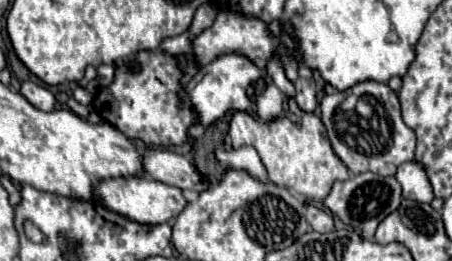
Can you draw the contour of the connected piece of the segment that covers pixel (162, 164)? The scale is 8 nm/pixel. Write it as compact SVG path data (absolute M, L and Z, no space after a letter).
M151 149L143 155L143 163L145 163L145 171L151 173L151 177L161 183L179 187L183 191L195 189L197 193L209 189L209 183L197 171L195 163L175 151Z

